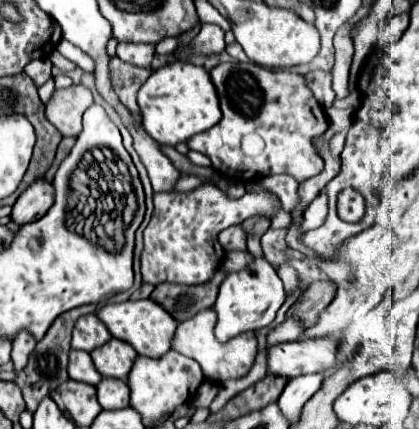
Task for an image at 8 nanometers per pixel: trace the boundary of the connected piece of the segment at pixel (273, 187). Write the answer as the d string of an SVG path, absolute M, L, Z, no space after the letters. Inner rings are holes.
M272 175L272 177L264 177L260 179L260 185L262 189L274 193L280 203L282 203L282 209L284 211L292 211L296 205L298 205L298 181L290 175Z

